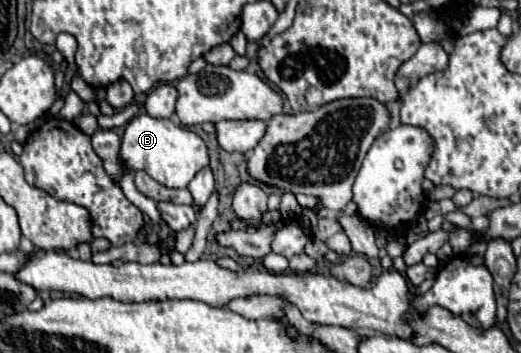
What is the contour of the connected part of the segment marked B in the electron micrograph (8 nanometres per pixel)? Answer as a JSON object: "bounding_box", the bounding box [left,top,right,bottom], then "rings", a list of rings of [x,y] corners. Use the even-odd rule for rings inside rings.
{"bounding_box":[119,113,209,189],"rings":[[[147,113],[137,115],[125,127],[119,157],[125,161],[129,169],[145,171],[157,183],[171,189],[185,189],[201,169],[209,167],[207,145],[197,133],[173,123],[171,119],[155,119]]]}

